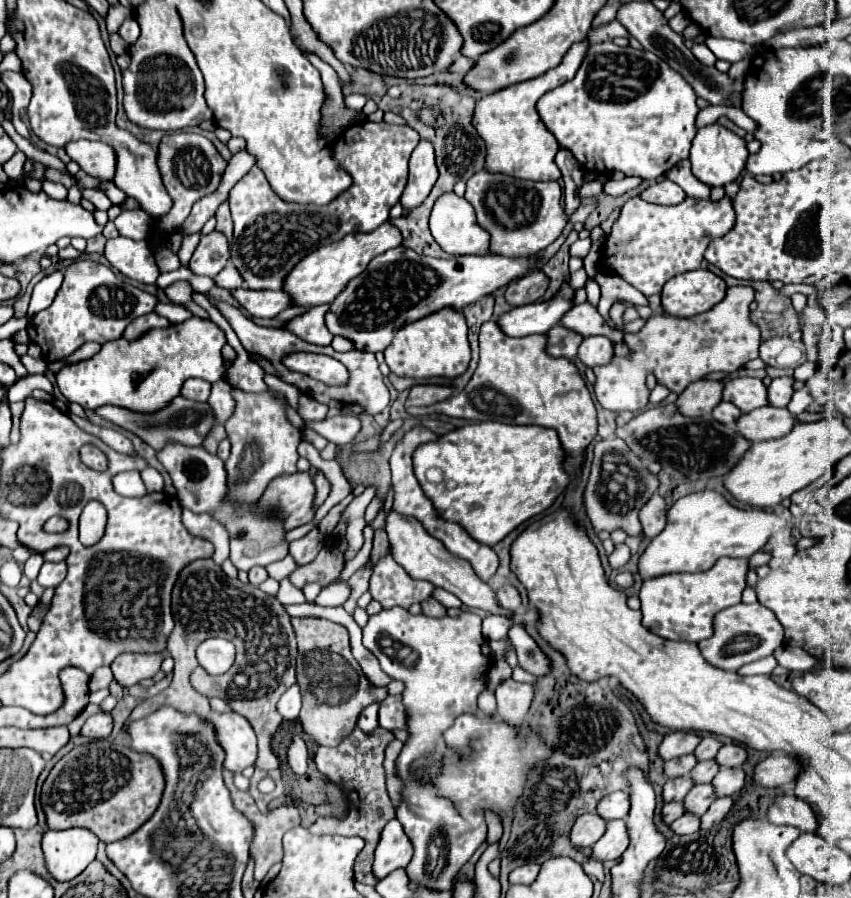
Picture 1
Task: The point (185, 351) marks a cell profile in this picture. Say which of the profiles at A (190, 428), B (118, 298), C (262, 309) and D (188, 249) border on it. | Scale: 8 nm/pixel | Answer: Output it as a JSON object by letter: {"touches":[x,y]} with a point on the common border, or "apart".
{"A":{"touches":[135,410]},"B":{"touches":[111,339]},"C":"apart","D":"apart"}

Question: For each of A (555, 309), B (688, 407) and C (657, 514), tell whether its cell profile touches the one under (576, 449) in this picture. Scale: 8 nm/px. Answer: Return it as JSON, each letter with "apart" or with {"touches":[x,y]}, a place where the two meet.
{"A":{"touches":[517,336]},"B":"apart","C":"apart"}

